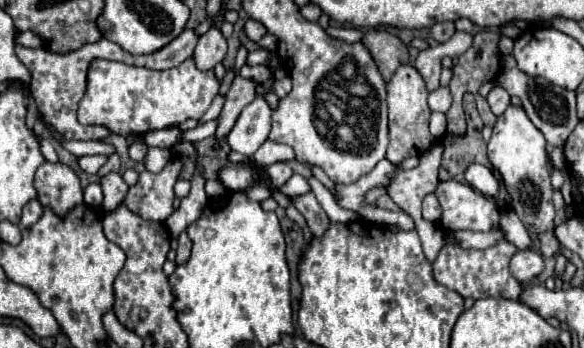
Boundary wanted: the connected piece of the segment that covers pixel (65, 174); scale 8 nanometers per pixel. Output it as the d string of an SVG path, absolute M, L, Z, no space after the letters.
M42 163L34 177L38 201L44 207L54 207L58 215L66 215L70 207L82 203L82 185L78 175L64 163Z

